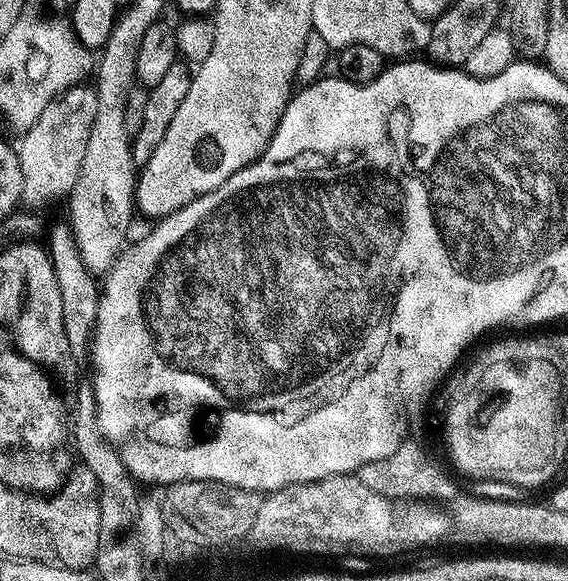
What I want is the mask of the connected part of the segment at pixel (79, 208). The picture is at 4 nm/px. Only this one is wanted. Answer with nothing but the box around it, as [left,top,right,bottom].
[69,44,141,274]

